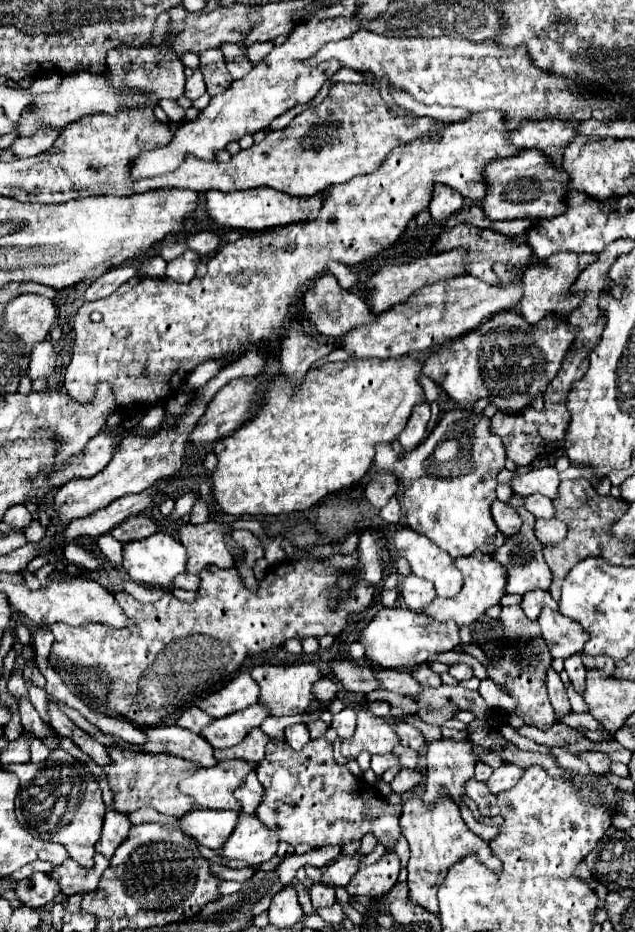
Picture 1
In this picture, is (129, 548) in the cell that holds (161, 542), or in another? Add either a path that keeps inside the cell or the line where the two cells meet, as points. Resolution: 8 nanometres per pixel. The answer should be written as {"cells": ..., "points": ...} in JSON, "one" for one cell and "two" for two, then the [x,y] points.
{"cells":"one","points":[[147,555]]}

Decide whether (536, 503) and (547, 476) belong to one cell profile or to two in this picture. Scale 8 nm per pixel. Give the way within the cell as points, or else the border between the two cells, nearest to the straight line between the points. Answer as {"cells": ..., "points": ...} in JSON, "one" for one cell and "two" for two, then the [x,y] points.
{"cells":"two","points":[[523,498],[527,497],[528,495],[533,495],[534,493],[541,493],[542,495],[548,497],[548,499],[553,500]]}

